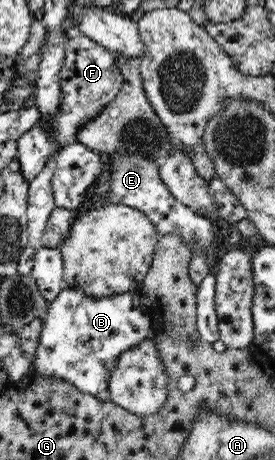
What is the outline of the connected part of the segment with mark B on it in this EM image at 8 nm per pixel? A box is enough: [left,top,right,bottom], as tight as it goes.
[30,248,162,401]

